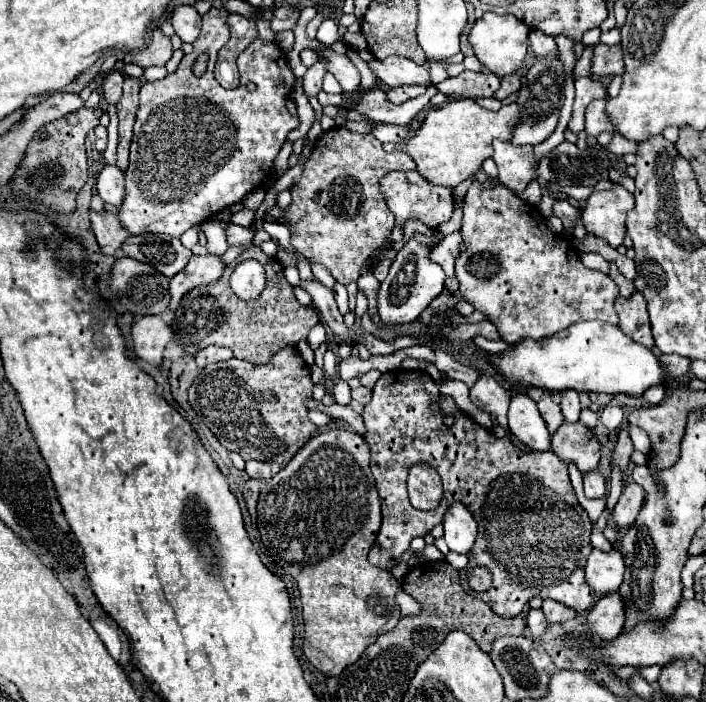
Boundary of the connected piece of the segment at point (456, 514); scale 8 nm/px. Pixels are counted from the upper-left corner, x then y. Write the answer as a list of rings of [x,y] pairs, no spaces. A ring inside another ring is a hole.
[[[453,501],[447,507],[443,517],[443,529],[445,529],[443,539],[447,541],[451,551],[463,553],[463,555],[471,551],[477,537],[477,523],[471,511],[461,501]]]

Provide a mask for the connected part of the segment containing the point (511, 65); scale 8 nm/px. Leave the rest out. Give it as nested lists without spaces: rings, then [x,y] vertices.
[[[485,13],[481,19],[475,21],[473,29],[469,31],[469,43],[475,51],[475,57],[497,77],[505,77],[515,73],[527,55],[527,35],[529,27],[511,15],[497,15],[497,13]]]

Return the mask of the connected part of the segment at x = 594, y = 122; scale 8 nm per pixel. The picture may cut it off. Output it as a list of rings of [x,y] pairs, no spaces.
[[[597,99],[587,107],[587,111],[585,111],[585,131],[587,131],[587,135],[597,137],[603,131],[613,133],[613,125],[611,125],[607,113],[605,113],[605,103],[607,103],[607,99]]]

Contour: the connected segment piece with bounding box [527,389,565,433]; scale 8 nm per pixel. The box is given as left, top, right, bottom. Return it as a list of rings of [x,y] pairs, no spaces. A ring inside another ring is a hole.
[[[527,389],[527,395],[537,403],[539,413],[541,413],[541,417],[545,419],[549,431],[555,433],[557,427],[559,427],[565,419],[563,419],[563,413],[561,413],[559,405],[553,403],[551,393],[549,393],[549,391],[543,391],[543,389]]]

